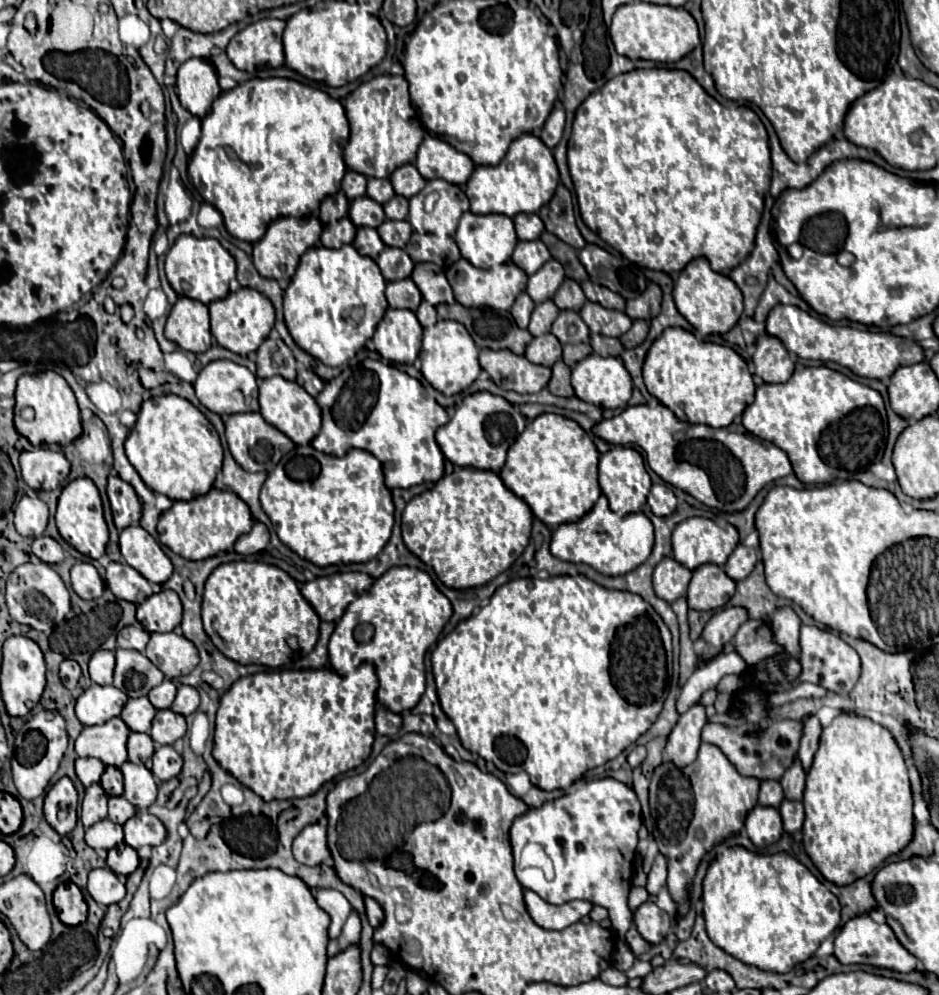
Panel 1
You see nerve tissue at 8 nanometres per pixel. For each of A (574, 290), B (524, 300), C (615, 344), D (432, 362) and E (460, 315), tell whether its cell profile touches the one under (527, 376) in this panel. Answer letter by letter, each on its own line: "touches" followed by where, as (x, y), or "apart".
A: apart
B: apart
C: apart
D: touches (478, 360)
E: touches (502, 349)

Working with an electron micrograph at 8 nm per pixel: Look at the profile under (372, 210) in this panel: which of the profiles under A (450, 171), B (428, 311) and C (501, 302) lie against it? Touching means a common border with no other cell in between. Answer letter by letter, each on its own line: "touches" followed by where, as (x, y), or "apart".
A: apart
B: apart
C: apart

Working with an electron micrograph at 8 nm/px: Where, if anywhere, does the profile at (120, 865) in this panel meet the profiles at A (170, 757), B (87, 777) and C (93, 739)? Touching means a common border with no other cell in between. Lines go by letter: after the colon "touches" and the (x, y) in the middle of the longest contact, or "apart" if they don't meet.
A: apart
B: apart
C: apart

